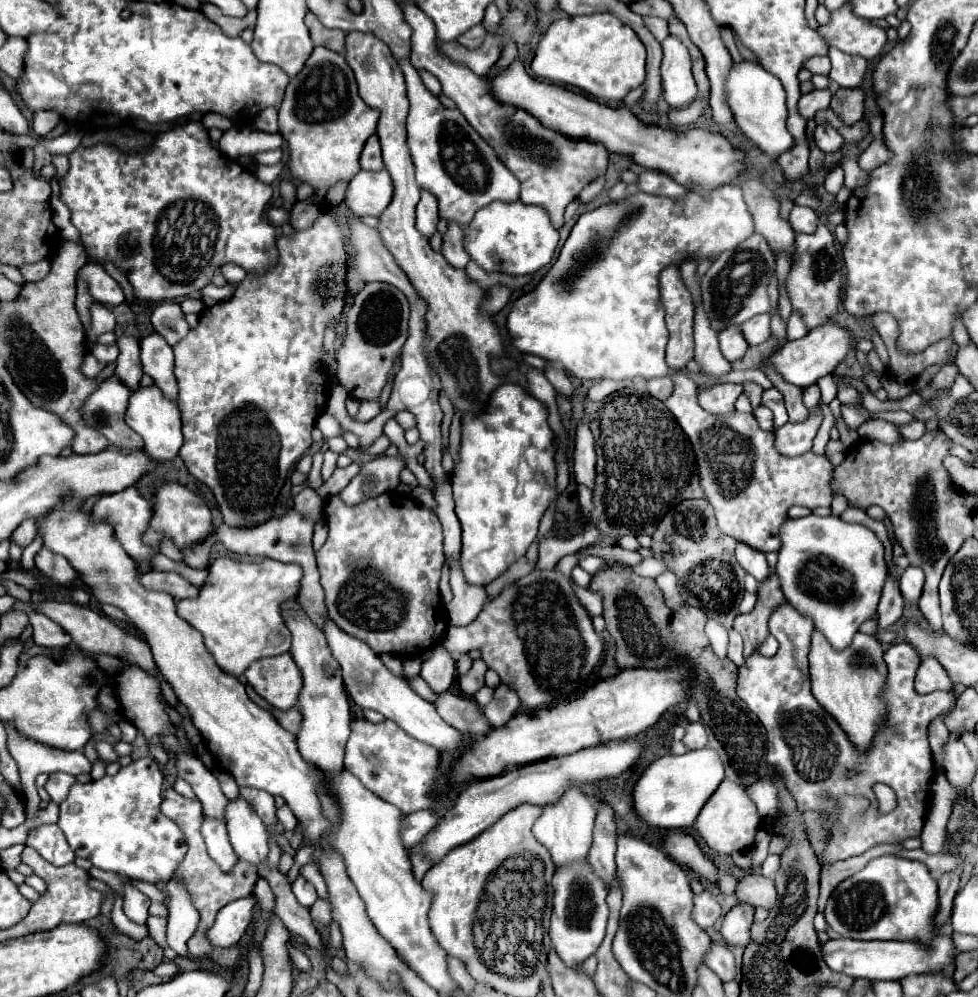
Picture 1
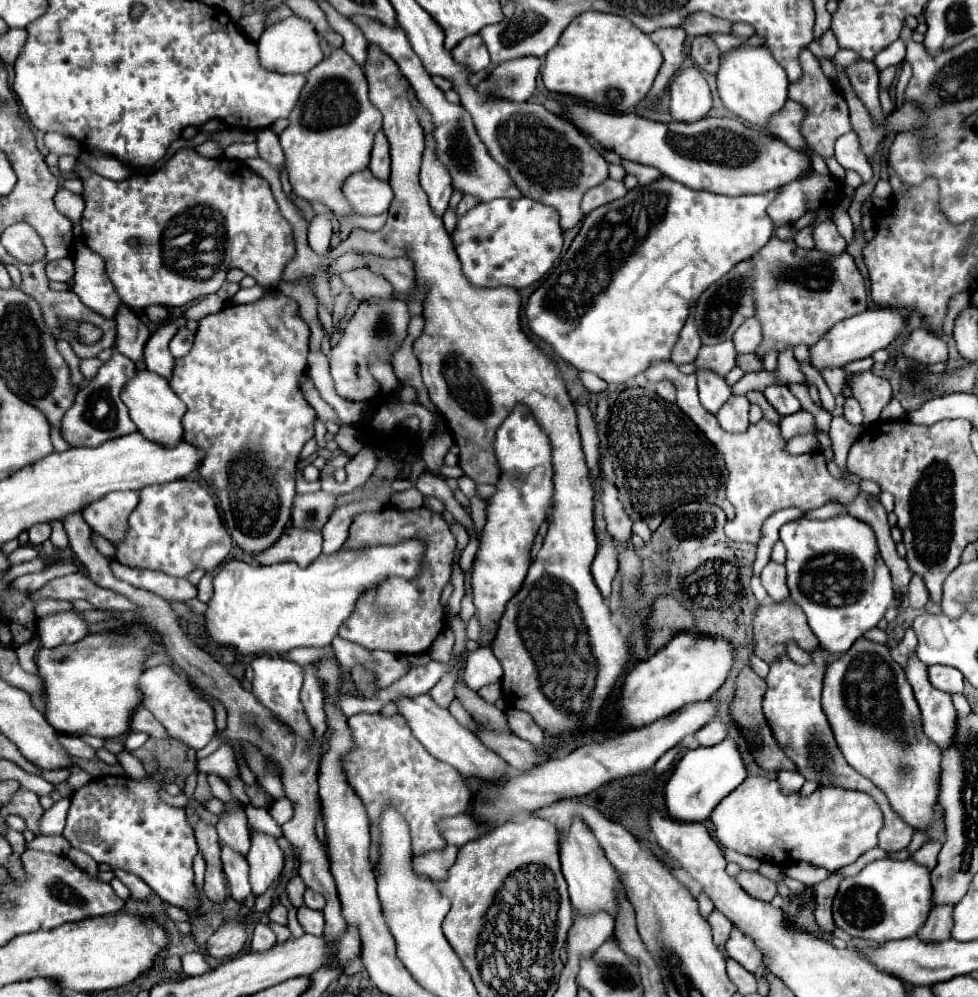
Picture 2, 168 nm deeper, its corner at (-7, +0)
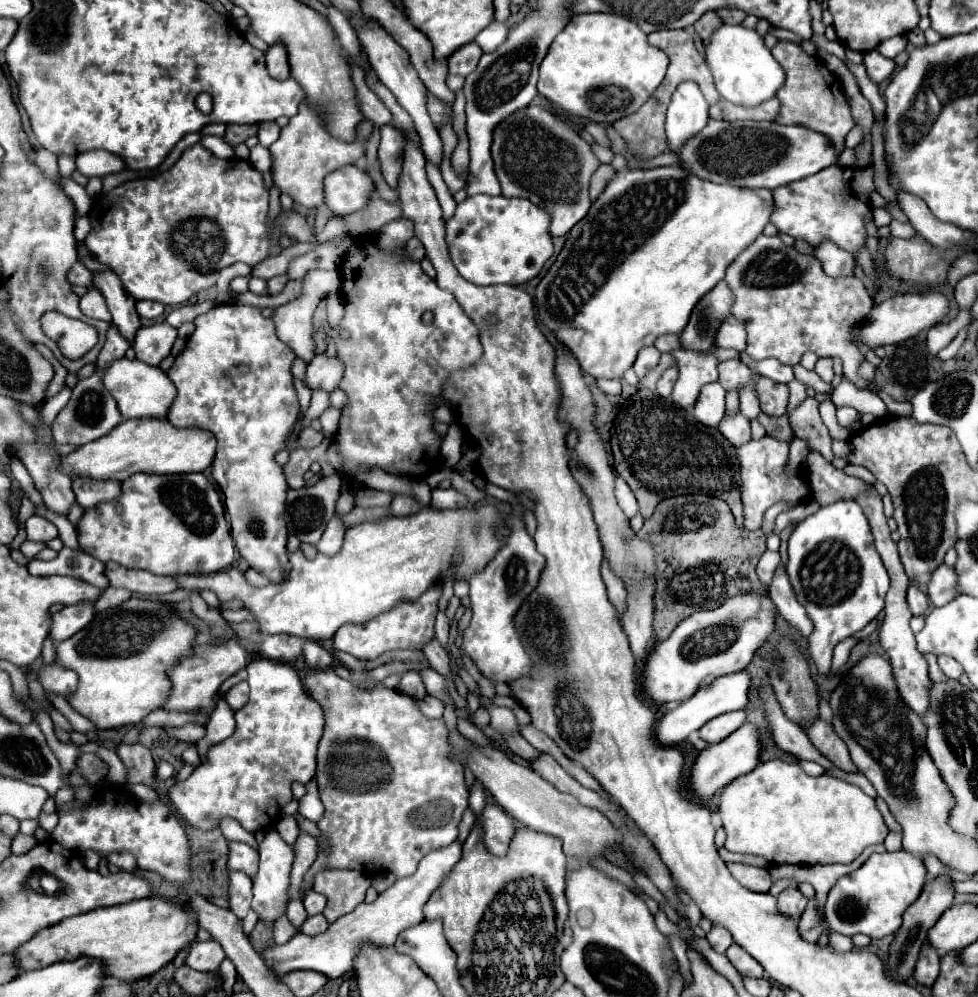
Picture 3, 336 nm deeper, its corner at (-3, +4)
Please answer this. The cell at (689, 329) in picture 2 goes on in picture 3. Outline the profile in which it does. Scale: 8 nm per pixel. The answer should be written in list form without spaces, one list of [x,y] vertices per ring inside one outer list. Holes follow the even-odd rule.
[[[670,334],[670,336],[666,336],[666,338],[658,338],[656,342],[654,342],[654,346],[660,350],[660,352],[672,352],[672,350],[676,350],[678,346],[680,346],[680,342],[678,342],[678,336],[676,334]]]

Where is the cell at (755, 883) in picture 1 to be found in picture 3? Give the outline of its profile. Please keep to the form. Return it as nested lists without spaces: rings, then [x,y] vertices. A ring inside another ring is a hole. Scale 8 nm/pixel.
[[[726,864],[728,870],[734,874],[734,878],[746,886],[748,890],[756,890],[756,892],[768,892],[772,886],[772,878],[768,874],[766,868],[758,868],[758,866],[748,866],[748,864]]]

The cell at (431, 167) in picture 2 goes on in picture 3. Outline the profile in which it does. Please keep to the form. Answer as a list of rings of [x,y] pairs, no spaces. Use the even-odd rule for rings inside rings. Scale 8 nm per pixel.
[[[356,12],[356,14],[350,14],[348,20],[350,20],[352,28],[356,30],[358,40],[360,40],[360,44],[362,44],[362,48],[364,48],[364,52],[366,52],[366,56],[368,56],[368,60],[370,60],[370,66],[374,68],[378,80],[380,80],[382,84],[386,84],[386,88],[396,96],[398,104],[412,116],[414,126],[416,126],[420,138],[422,138],[424,156],[426,156],[432,164],[440,166],[440,162],[442,162],[442,140],[440,140],[440,134],[438,134],[438,130],[434,128],[434,124],[432,124],[432,120],[430,120],[430,114],[428,114],[428,110],[426,110],[426,88],[424,88],[424,84],[420,82],[420,78],[418,78],[414,66],[410,64],[408,54],[392,40],[392,36],[390,36],[384,28],[380,28],[380,24],[378,24],[374,18],[366,18],[362,12]]]

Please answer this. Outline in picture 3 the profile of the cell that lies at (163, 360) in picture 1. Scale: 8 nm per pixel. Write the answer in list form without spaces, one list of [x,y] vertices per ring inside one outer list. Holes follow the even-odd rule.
[[[160,322],[154,326],[142,326],[134,336],[132,348],[138,360],[150,366],[158,366],[170,354],[174,340],[176,340],[176,330],[166,322]]]

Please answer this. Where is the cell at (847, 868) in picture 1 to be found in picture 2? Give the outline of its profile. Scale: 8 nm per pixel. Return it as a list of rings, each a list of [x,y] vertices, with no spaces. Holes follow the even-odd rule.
[[[832,872],[826,880],[822,880],[814,886],[814,892],[816,892],[816,912],[814,912],[814,916],[816,916],[816,922],[820,924],[820,928],[824,928],[826,932],[834,930],[832,900],[836,896],[840,880],[842,880],[842,874]]]

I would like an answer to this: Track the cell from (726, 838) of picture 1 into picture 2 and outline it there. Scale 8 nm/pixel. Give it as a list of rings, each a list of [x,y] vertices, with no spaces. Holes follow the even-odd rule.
[[[748,776],[716,806],[716,810],[712,810],[710,820],[714,824],[716,838],[724,848],[786,868],[794,862],[804,860],[814,866],[822,866],[828,872],[834,872],[856,862],[860,854],[878,844],[876,834],[882,828],[882,810],[864,792],[852,792],[836,786],[820,786],[810,798],[800,798],[798,794],[784,796],[774,778]]]

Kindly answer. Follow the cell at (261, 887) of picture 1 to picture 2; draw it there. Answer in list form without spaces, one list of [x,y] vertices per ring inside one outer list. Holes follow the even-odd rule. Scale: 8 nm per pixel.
[[[274,904],[270,910],[268,910],[268,916],[270,916],[270,920],[272,922],[276,922],[276,924],[282,924],[282,926],[286,926],[288,922],[286,922],[286,908],[282,906],[282,904]]]

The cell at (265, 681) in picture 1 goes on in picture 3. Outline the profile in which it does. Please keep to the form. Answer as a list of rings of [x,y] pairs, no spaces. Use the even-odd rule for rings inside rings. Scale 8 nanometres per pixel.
[[[254,658],[246,670],[250,700],[234,712],[234,734],[210,746],[194,772],[168,792],[174,810],[200,830],[214,830],[222,818],[232,818],[252,834],[266,832],[276,826],[282,808],[292,800],[292,784],[308,784],[316,772],[316,746],[324,728],[324,712],[306,694],[296,670],[268,658]]]

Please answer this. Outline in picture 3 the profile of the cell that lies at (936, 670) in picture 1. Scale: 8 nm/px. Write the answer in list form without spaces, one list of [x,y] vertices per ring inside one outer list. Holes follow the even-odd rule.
[[[938,656],[938,664],[940,664],[940,668],[942,668],[942,672],[948,676],[948,678],[954,678],[954,680],[958,680],[960,676],[962,676],[962,666],[954,660],[954,658],[950,658],[950,656]]]

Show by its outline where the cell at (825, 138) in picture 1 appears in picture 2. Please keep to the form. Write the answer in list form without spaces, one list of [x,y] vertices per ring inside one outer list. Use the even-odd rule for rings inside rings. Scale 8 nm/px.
[[[848,132],[836,140],[836,160],[842,168],[858,172],[864,182],[868,182],[872,178],[870,162],[864,156],[864,152],[860,150],[860,144],[858,144],[858,138],[854,132]]]

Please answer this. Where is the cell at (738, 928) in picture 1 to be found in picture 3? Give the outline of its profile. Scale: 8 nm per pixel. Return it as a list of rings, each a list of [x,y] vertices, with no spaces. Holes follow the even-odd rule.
[[[738,944],[730,946],[728,952],[726,952],[728,960],[732,962],[732,966],[742,974],[742,976],[750,976],[750,978],[762,978],[764,976],[764,970],[762,966],[744,950],[740,948]]]

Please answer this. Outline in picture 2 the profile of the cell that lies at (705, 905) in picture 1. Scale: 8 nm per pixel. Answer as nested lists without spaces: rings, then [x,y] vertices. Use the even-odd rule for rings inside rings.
[[[712,910],[712,914],[708,916],[708,924],[710,924],[710,928],[712,928],[714,942],[716,942],[718,946],[722,946],[722,944],[728,940],[730,930],[734,928],[732,922],[730,922],[724,914],[718,914],[718,910]]]

